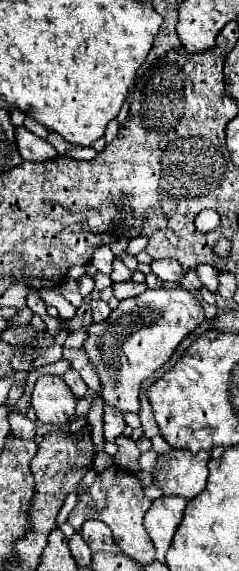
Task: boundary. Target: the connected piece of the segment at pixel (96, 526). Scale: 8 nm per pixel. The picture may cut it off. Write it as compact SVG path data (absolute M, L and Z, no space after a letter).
M88 520L82 526L82 536L86 538L92 552L114 552L114 554L120 552L112 538L112 530L100 520Z

